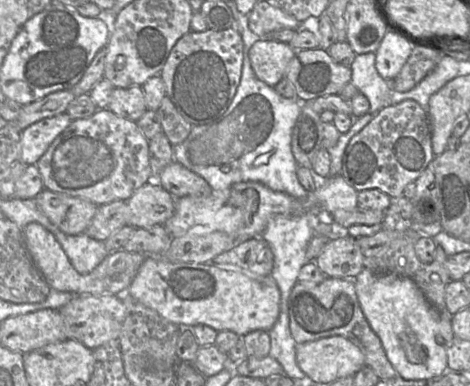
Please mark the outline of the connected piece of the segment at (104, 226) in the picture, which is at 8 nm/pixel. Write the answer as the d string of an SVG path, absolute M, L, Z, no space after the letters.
M113 201L100 205L85 230L89 237L104 241L127 224L128 205L126 201Z

